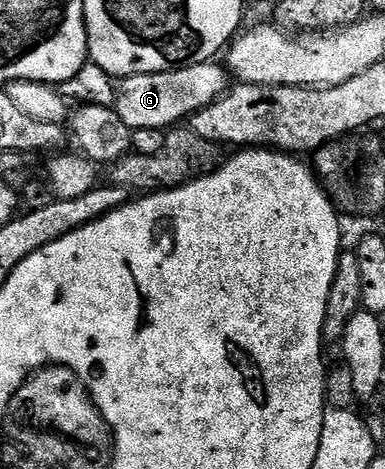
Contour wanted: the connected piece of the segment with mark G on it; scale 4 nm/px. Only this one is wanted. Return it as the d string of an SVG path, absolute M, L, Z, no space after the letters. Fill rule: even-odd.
M218 61L192 65L191 67L177 67L174 71L165 71L159 75L132 75L123 78L120 83L120 90L117 92L116 110L120 113L120 121L128 125L131 132L138 131L158 131L173 128L181 121L189 120L191 115L195 115L200 109L212 105L222 95L225 95L231 86L232 79L227 68L218 64Z

